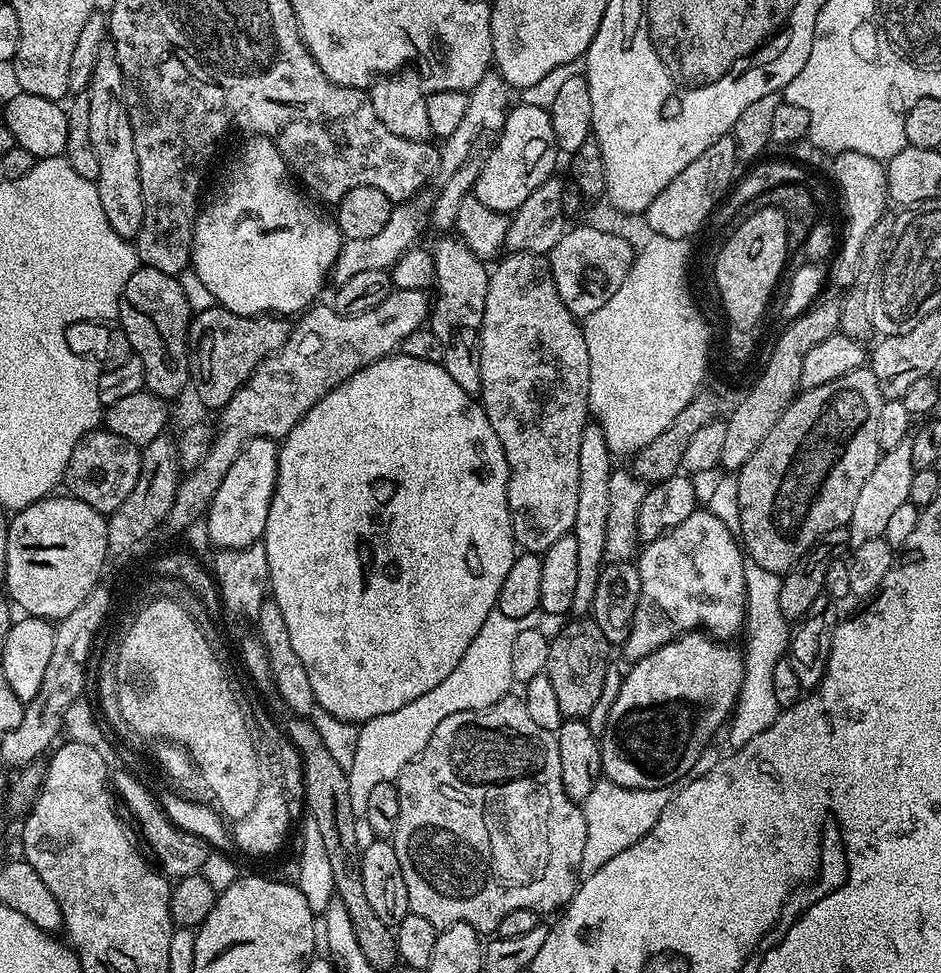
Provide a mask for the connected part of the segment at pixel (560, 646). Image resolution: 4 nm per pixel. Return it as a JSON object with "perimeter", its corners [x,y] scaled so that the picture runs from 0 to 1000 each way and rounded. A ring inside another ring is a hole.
{"perimeter":[[[628,635],[608,636],[603,638],[605,641],[592,654],[586,655],[580,694],[584,697],[584,702],[589,704],[593,727],[597,730],[599,737],[615,740],[624,738],[627,729],[631,727],[631,721],[635,721],[640,701],[644,701],[644,689],[648,684],[648,678],[646,678],[648,663],[644,652],[635,647],[635,643]]]}

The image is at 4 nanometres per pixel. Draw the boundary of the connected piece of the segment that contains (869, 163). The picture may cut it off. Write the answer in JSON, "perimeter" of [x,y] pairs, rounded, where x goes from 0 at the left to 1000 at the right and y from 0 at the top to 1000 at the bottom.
{"perimeter":[[[889,156],[884,161],[883,181],[893,196],[893,210],[901,223],[897,226],[897,244],[893,247],[893,256],[889,257],[884,272],[879,272],[878,288],[881,293],[884,291],[886,295],[893,296],[892,298],[900,298],[914,285],[916,253],[925,242],[925,235],[929,233],[929,228],[933,228],[933,224],[942,221],[943,214],[939,213],[945,213],[944,179],[936,165],[920,158]]]}

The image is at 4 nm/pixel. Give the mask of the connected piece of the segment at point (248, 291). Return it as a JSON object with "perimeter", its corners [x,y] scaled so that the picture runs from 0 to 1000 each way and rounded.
{"perimeter":[[[283,140],[260,144],[264,145],[256,150],[255,157],[243,166],[225,211],[214,213],[208,219],[202,275],[215,286],[216,292],[223,294],[223,302],[227,302],[230,312],[235,317],[258,325],[292,323],[310,327],[322,322],[339,305],[336,303],[344,288],[346,292],[350,287],[363,244],[356,229],[350,223],[348,226],[317,192],[305,166],[293,153],[293,147]]]}

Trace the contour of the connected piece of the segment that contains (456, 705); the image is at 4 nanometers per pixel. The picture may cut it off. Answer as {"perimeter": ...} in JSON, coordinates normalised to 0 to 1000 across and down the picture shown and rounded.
{"perimeter":[[[524,627],[512,639],[512,647],[504,652],[504,660],[491,672],[491,680],[461,705],[461,709],[453,709],[448,717],[440,717],[440,721],[418,730],[416,734],[402,734],[402,738],[388,740],[380,748],[380,771],[376,771],[376,783],[368,790],[372,810],[372,825],[379,837],[389,832],[389,819],[393,812],[402,808],[402,804],[418,804],[425,793],[439,779],[453,771],[453,763],[457,763],[457,754],[478,734],[488,732],[507,732],[513,728],[525,726],[525,721],[535,719],[545,710],[546,700],[542,693],[546,659],[555,647],[571,644],[569,632],[555,635],[541,635],[530,627]]]}

